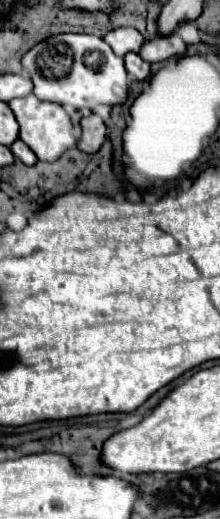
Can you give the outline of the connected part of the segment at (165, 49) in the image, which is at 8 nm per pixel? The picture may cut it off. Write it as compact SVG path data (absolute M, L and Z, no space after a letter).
M171 34L171 36L157 36L149 42L145 42L145 46L141 48L141 56L147 62L163 62L171 56L183 56L185 54L185 42L181 40L179 34Z

